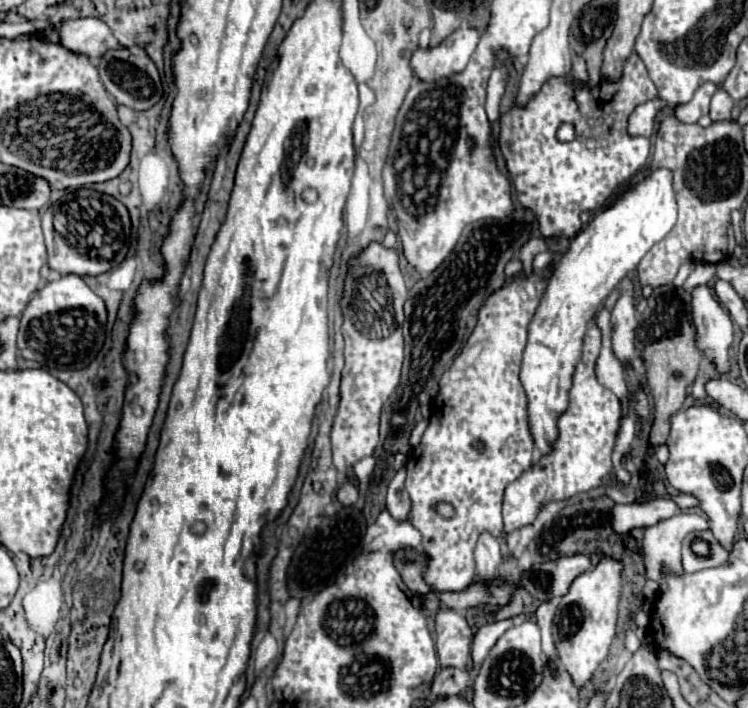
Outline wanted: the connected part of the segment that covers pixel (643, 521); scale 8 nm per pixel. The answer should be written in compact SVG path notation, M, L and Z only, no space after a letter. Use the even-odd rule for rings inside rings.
M656 498L652 502L634 502L628 506L616 504L612 508L612 530L616 534L628 534L634 528L648 528L666 520L678 512L672 500Z

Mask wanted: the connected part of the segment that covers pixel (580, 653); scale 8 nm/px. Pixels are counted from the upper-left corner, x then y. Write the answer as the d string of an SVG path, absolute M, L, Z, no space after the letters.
M604 558L586 574L580 574L566 596L560 598L558 610L552 622L552 636L558 650L560 666L570 674L574 686L582 688L592 682L598 664L606 658L608 646L614 638L618 616L618 592L620 592L622 564Z

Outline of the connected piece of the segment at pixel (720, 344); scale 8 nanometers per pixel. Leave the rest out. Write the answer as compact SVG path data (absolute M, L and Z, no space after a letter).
M700 284L692 290L692 314L698 348L720 374L726 374L730 370L728 348L732 344L732 320L714 296L712 286Z

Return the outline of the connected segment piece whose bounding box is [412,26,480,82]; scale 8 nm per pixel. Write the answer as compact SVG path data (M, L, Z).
M464 26L446 36L438 46L418 48L412 56L412 68L420 80L444 78L464 70L472 52L476 50L480 32L472 26Z

